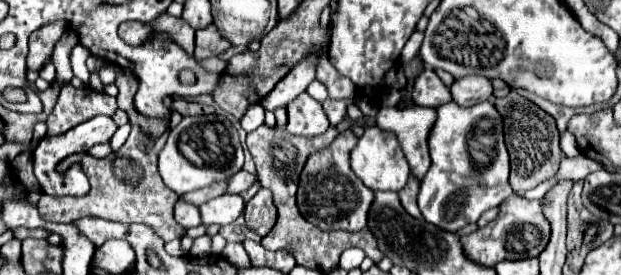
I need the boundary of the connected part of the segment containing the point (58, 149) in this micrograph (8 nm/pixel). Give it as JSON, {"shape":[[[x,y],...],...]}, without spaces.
{"shape":[[[97,116],[97,118],[91,118],[89,122],[81,122],[77,124],[75,128],[67,130],[65,134],[61,136],[45,136],[37,148],[33,150],[33,172],[35,172],[35,178],[43,190],[43,194],[49,194],[49,196],[85,196],[89,192],[89,180],[85,176],[84,171],[78,164],[78,174],[71,168],[65,172],[67,176],[61,176],[57,174],[55,166],[67,158],[69,154],[77,154],[77,152],[87,152],[91,146],[95,144],[108,143],[111,140],[111,136],[115,134],[117,130],[117,124],[113,122],[113,118],[107,118],[107,116]]]}

